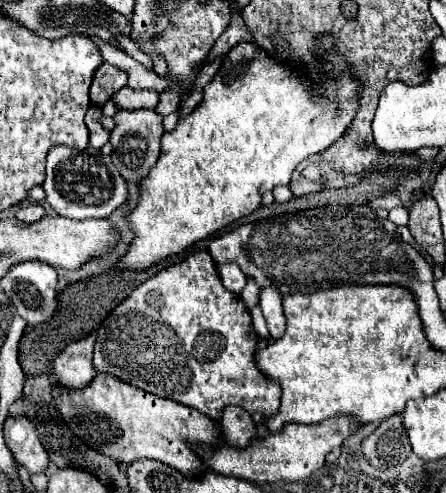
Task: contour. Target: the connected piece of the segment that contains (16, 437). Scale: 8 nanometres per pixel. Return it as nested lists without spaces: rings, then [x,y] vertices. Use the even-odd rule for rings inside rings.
[[[8,418],[4,424],[4,438],[18,464],[24,466],[30,474],[48,470],[48,454],[36,436],[36,430],[26,418]]]

